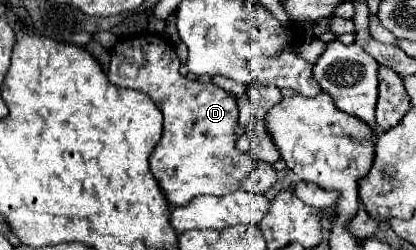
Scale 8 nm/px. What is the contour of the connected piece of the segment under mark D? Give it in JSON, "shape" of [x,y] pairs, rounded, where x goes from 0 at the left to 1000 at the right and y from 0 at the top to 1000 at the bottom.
{"shape":[[[341,136],[279,168],[264,224],[260,320],[274,344],[356,376],[394,456],[394,528],[361,624],[361,688],[409,824],[447,816],[481,776],[538,784],[582,752],[615,640],[567,592],[572,416],[553,368],[510,328],[438,304],[418,192],[380,136]]]}

